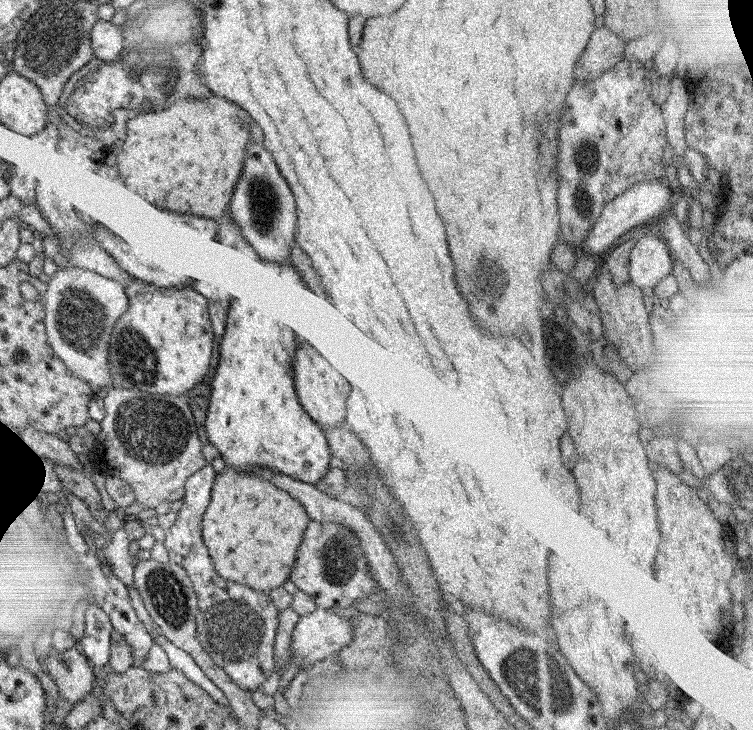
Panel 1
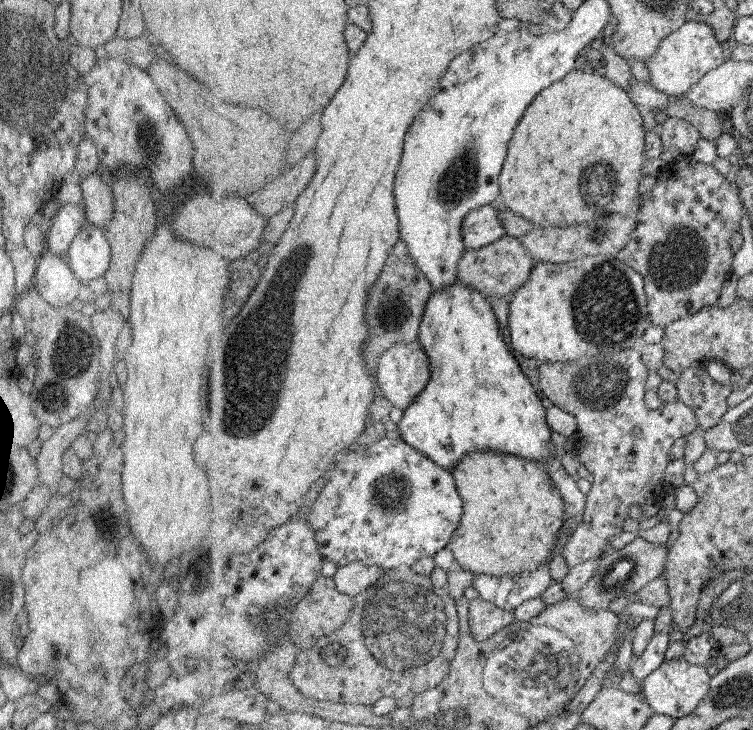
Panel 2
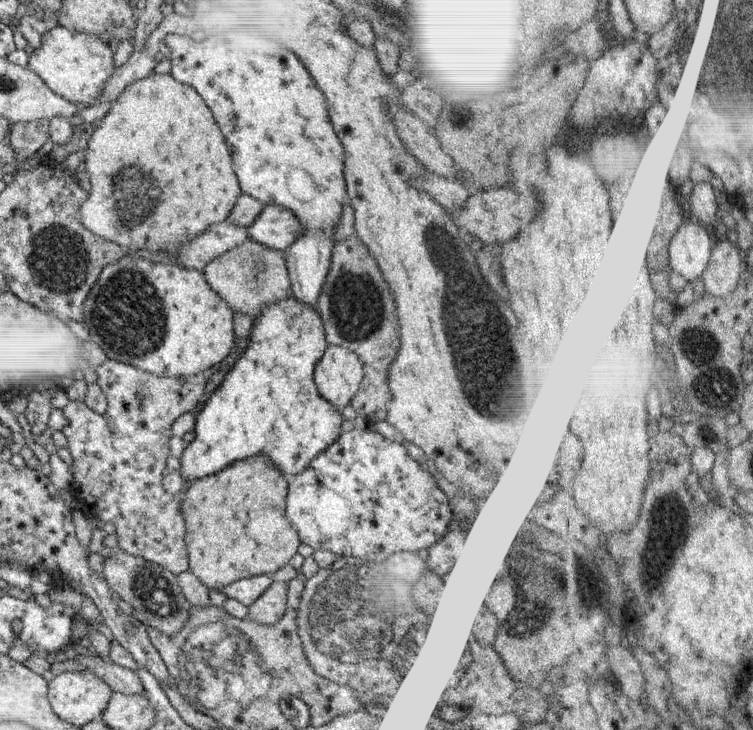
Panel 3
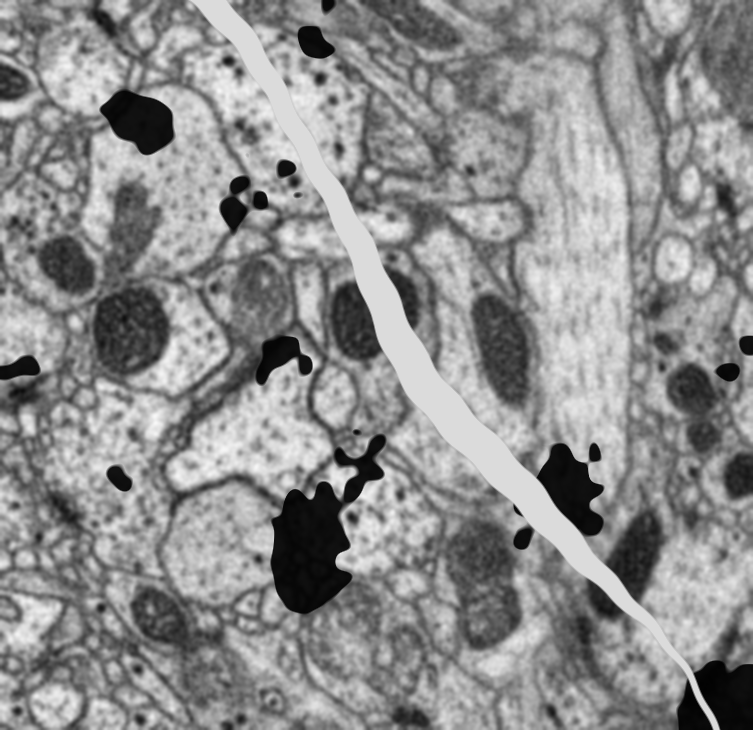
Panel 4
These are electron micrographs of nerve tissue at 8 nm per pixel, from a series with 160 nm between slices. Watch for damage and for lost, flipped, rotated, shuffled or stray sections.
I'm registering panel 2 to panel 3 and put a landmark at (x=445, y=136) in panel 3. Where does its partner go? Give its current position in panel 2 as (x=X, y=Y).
(x=294, y=147)

